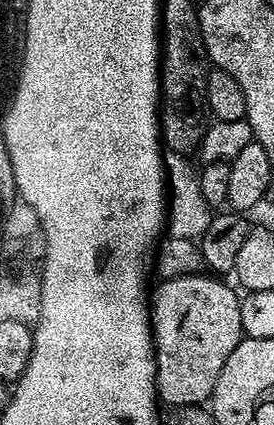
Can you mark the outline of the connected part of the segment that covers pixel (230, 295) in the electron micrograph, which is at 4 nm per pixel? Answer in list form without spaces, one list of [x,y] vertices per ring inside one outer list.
[[[208,273],[165,279],[151,296],[156,393],[159,402],[168,403],[169,408],[207,404],[214,393],[214,385],[218,385],[218,373],[222,373],[226,357],[234,353],[244,335],[241,296],[235,295],[220,279],[223,278]]]

